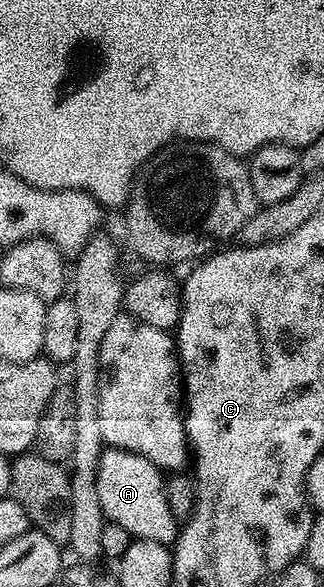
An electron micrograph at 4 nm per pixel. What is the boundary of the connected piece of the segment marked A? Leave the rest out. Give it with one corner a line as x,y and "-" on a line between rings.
106,448
99,460
97,487
99,504
103,504
103,512
108,521
119,524
119,528
127,528
134,539
176,543
179,523
175,516
171,516
171,508
167,508
165,478
162,471
143,456
131,451

